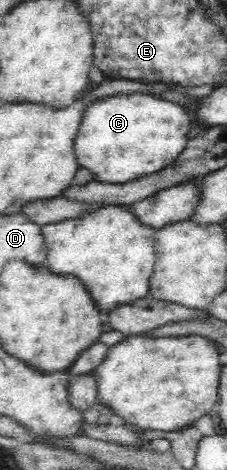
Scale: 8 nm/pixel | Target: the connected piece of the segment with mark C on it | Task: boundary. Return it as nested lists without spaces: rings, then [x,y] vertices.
[[[142,93],[108,96],[86,108],[74,139],[74,154],[77,163],[94,174],[94,180],[124,184],[172,164],[186,148],[193,126],[191,113],[161,96]]]

